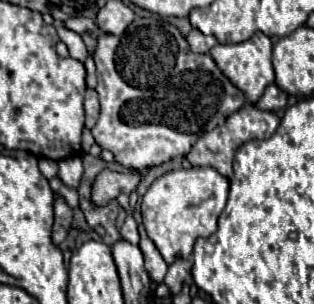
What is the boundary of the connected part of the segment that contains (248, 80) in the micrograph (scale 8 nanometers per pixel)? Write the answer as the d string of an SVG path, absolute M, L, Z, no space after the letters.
M257 32L251 40L241 42L241 44L215 44L209 52L209 56L215 60L219 70L231 80L233 86L237 86L249 102L257 102L261 98L265 86L269 86L275 80L275 72L271 66L271 38L265 36L263 32Z

